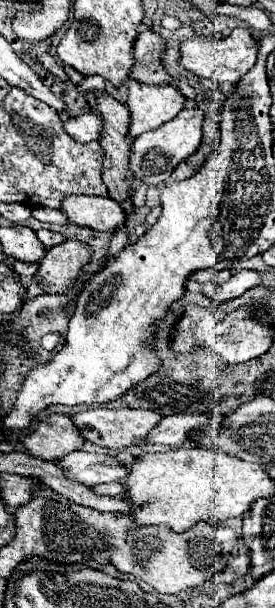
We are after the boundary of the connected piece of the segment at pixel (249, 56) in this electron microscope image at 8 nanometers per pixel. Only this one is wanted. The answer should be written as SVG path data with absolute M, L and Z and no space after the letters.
M236 28L228 38L214 40L214 38L192 38L182 42L180 48L180 66L184 70L192 70L196 76L212 78L216 82L238 82L254 64L258 58L258 40L252 36L246 28Z

